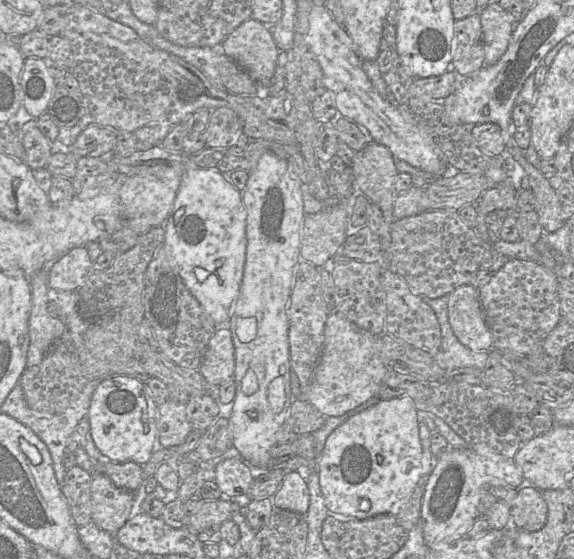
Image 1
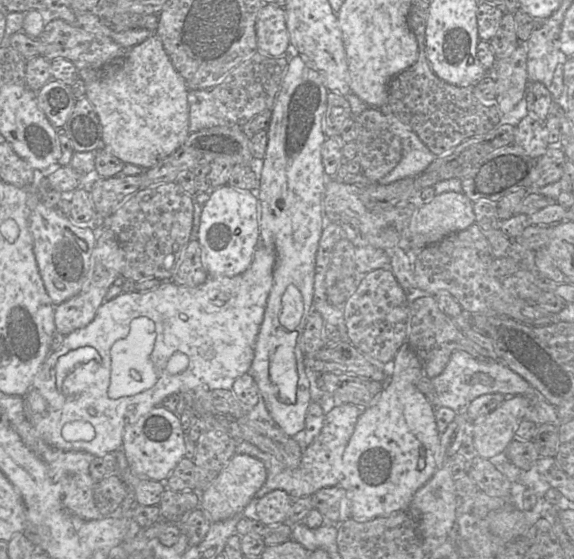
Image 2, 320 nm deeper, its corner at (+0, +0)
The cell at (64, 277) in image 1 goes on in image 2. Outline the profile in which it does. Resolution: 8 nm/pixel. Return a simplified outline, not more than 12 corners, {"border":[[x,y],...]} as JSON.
{"border":[[109,228],[96,238],[81,291],[54,309],[63,336],[87,326],[115,279],[123,251]]}

